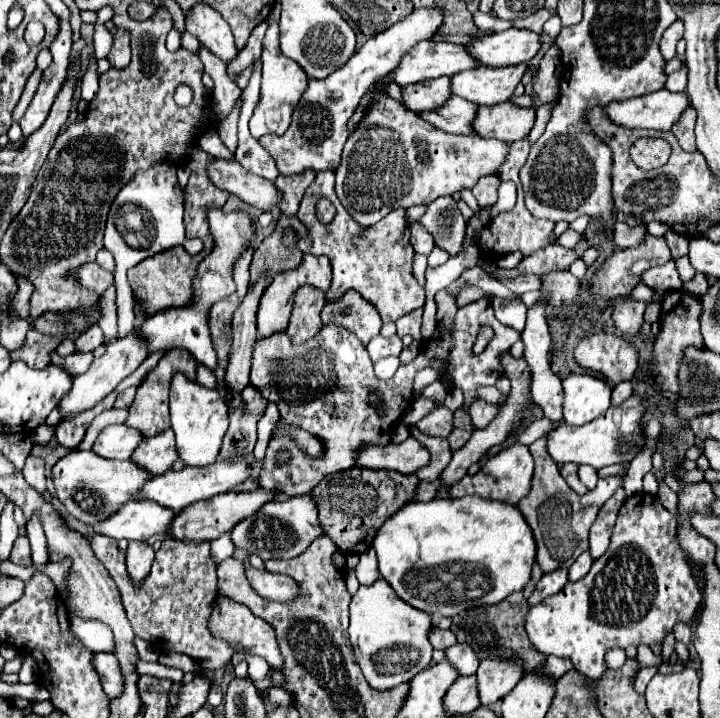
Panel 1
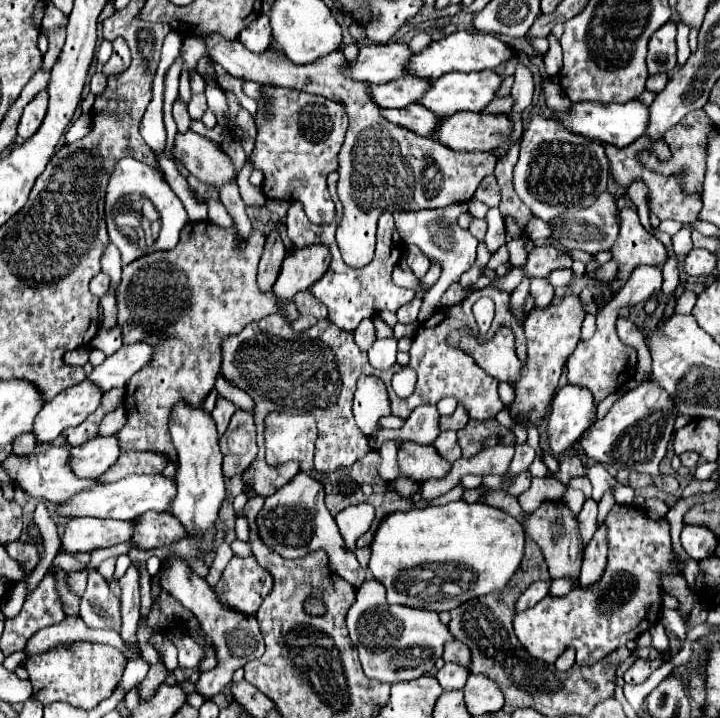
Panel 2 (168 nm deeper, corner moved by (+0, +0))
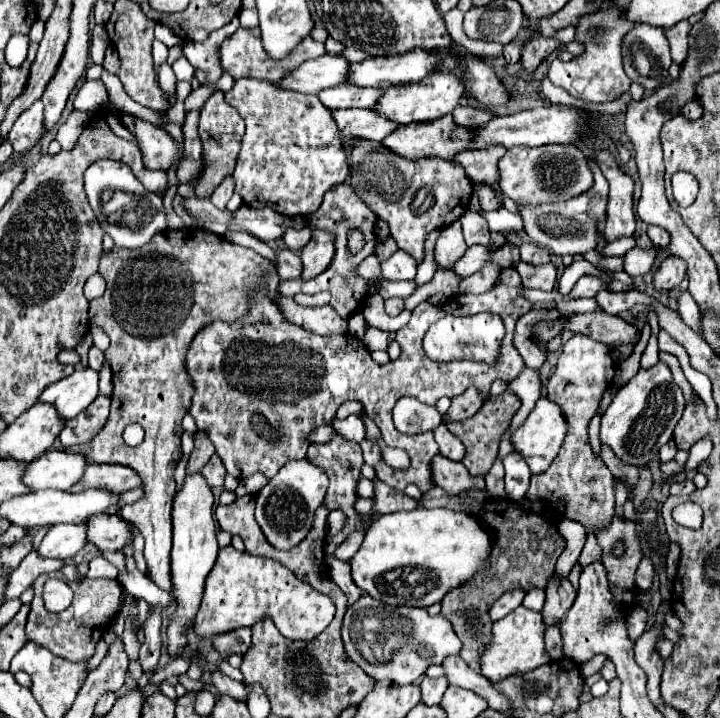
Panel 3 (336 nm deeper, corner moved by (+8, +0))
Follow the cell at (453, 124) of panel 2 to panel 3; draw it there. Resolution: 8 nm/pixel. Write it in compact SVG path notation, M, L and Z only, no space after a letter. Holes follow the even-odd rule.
M452 114L444 118L436 118L436 122L414 122L412 126L400 126L396 132L386 136L382 144L392 152L404 158L422 158L422 156L438 156L438 158L454 158L458 152L468 150L468 126L460 126L454 122Z

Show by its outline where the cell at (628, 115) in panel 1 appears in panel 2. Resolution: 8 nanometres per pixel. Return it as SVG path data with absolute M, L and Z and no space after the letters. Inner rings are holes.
M630 100L626 104L602 104L602 102L572 102L570 108L558 116L552 116L564 130L584 136L588 140L596 140L602 144L612 146L628 146L644 134L644 126L648 126L648 106L640 104L638 100Z

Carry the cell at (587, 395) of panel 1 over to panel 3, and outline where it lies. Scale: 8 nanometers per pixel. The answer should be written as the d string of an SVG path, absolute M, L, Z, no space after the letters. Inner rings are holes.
M542 396L536 402L524 426L520 426L512 434L514 448L520 454L524 454L532 474L540 474L548 470L556 454L560 452L566 430L568 424L564 422L564 414L560 406L556 406L556 402Z

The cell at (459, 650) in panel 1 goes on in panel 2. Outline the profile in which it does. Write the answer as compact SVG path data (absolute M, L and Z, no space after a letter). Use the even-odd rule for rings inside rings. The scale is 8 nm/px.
M446 662L444 668L440 668L436 672L436 680L438 680L438 684L442 686L444 692L448 692L448 690L460 690L464 686L466 678L468 678L468 672L462 666L456 666L452 662Z

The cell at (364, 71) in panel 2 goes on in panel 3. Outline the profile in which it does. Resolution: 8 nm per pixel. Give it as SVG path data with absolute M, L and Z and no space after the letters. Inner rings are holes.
M320 56L298 66L288 78L282 80L280 88L296 90L302 94L318 94L320 90L344 84L344 74L348 74L348 62L344 56Z

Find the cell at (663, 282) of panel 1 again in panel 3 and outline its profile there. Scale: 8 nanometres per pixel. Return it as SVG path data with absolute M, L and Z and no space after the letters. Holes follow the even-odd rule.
M574 334L564 346L556 364L556 372L548 380L548 398L562 406L568 422L568 434L560 448L560 454L544 474L534 474L530 478L526 498L532 502L554 504L564 498L562 516L578 520L588 532L608 526L614 514L614 476L606 464L596 458L588 444L588 422L594 416L604 390L612 384L616 374L616 364L612 358L612 346L596 342L586 334Z

